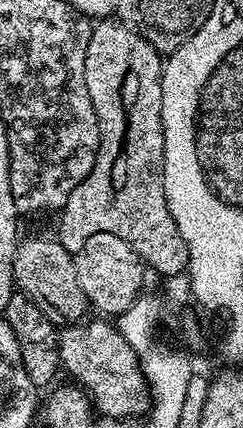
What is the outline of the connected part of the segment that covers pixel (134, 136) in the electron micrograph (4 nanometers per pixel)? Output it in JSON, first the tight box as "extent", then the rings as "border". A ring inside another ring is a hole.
{"extent":[58,19,188,277],"border":[[[104,19],[99,23],[93,24],[90,43],[86,47],[86,91],[90,91],[90,99],[94,103],[96,118],[100,121],[100,150],[88,178],[82,183],[78,183],[78,187],[74,187],[74,191],[70,191],[64,208],[59,210],[60,234],[58,234],[58,240],[66,251],[74,255],[80,250],[82,243],[86,243],[86,239],[90,239],[90,235],[98,235],[99,233],[118,235],[118,239],[126,239],[132,244],[132,250],[137,253],[141,261],[150,263],[150,265],[152,261],[153,267],[164,277],[176,277],[179,273],[181,276],[188,268],[188,252],[186,251],[186,243],[174,223],[174,215],[170,215],[170,207],[166,203],[166,195],[164,194],[164,128],[162,127],[161,72],[161,54],[157,53],[156,48],[146,39],[142,39],[133,29],[128,28],[127,25],[120,24],[115,19]]]}

